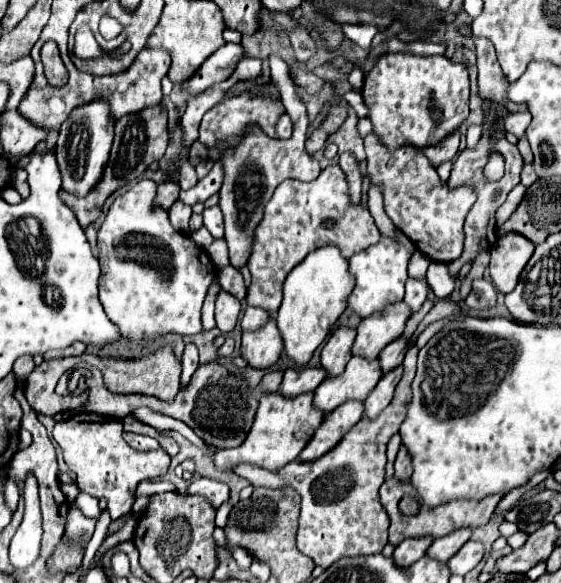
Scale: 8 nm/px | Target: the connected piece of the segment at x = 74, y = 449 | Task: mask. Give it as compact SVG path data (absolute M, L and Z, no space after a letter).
M119 418L107 420L65 420L55 424L53 438L65 452L65 462L69 470L77 476L75 482L79 490L87 494L99 494L107 500L107 510L111 520L131 512L135 500L135 488L141 480L163 476L169 470L169 454L165 450L137 452L123 440L123 424Z

